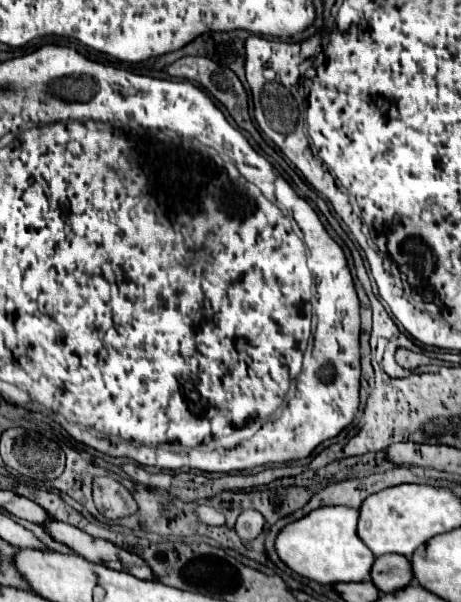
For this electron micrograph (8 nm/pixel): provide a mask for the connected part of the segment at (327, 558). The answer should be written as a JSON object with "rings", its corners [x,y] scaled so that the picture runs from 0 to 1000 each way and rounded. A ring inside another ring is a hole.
{"rings":[[[748,839],[692,842],[657,862],[618,872],[601,889],[597,909],[627,945],[688,968],[727,972],[757,965],[796,965],[805,942],[813,935],[813,922],[774,889],[774,869],[779,846]]]}

